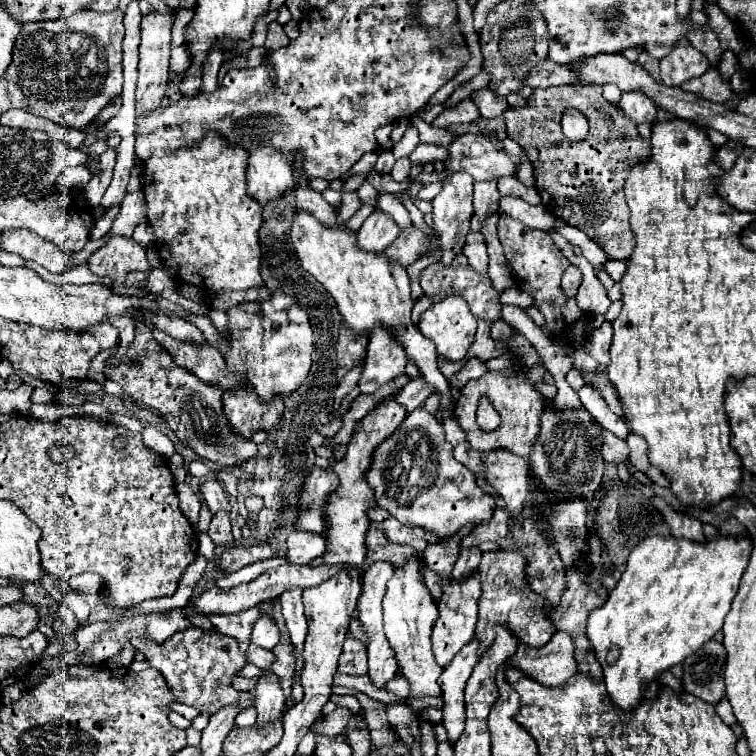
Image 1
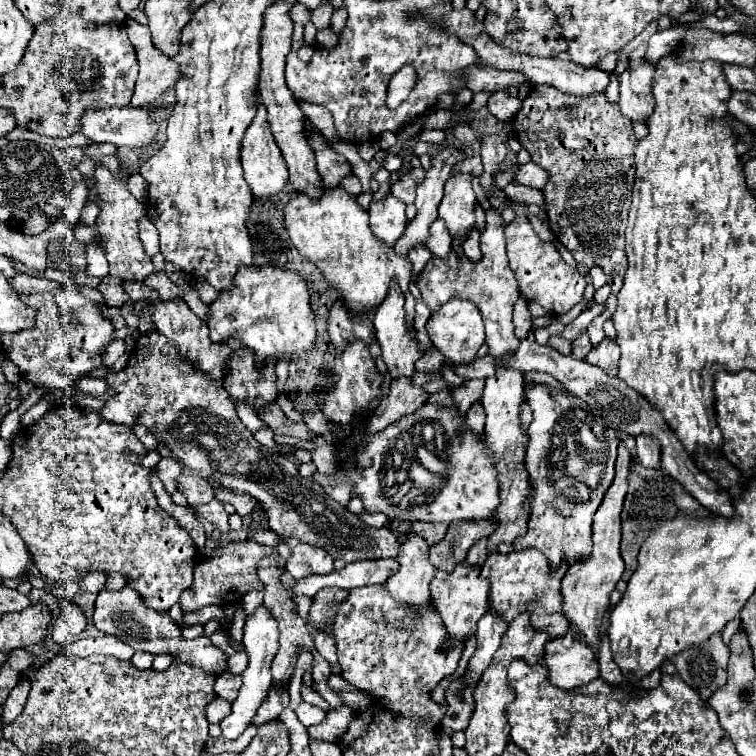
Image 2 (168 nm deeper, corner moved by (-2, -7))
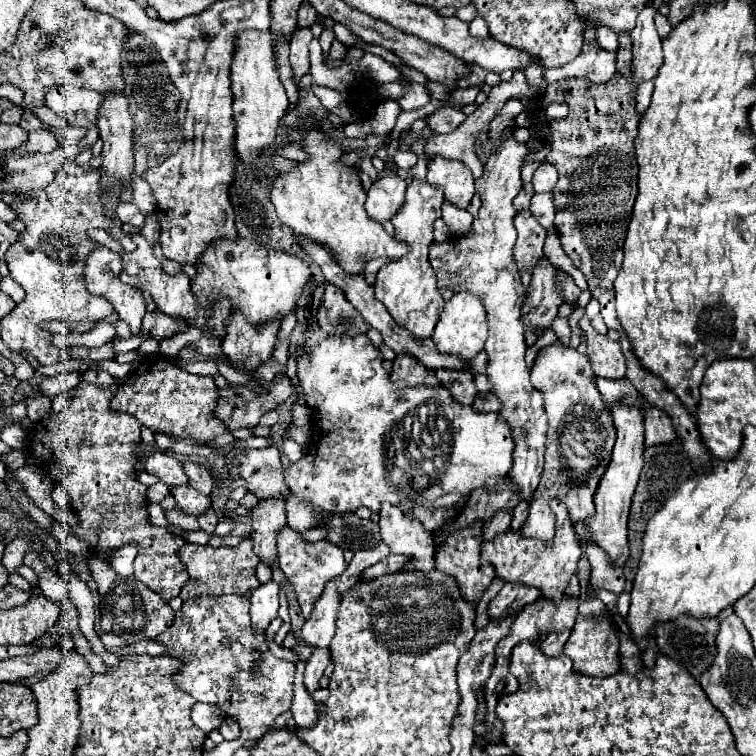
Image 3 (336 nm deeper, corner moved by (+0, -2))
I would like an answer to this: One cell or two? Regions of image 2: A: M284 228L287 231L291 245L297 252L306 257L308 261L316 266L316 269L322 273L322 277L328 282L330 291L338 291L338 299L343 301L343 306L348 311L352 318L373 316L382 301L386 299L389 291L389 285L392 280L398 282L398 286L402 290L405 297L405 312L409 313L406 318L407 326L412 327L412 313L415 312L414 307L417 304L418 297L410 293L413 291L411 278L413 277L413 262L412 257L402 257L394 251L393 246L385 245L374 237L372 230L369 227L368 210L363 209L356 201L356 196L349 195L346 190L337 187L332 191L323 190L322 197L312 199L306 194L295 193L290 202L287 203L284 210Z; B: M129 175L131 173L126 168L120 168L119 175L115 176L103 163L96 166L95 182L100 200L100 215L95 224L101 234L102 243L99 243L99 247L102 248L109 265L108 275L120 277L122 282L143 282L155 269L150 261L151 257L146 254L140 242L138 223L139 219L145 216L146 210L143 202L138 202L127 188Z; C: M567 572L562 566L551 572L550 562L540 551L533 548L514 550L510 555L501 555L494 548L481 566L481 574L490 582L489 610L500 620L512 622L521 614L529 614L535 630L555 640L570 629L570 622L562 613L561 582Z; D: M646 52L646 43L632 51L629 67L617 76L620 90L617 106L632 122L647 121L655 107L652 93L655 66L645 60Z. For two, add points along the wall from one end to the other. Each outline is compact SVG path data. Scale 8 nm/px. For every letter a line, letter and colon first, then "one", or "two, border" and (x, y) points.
A: one
B: one
C: one
D: one

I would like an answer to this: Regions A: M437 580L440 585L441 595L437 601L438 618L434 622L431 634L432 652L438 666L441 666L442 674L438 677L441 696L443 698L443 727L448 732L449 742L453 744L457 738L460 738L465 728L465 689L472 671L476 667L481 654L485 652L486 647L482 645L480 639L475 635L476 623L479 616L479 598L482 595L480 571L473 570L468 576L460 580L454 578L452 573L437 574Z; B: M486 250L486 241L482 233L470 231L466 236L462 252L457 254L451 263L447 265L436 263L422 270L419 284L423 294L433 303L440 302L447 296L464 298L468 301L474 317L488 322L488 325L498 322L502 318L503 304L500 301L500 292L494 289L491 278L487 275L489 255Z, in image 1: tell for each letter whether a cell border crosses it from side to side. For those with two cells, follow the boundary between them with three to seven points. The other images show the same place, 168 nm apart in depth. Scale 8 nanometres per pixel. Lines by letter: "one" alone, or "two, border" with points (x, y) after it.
A: two, border (475, 635), (457, 652), (442, 668)
B: two, border (461, 252), (471, 267), (479, 273), (486, 275)

